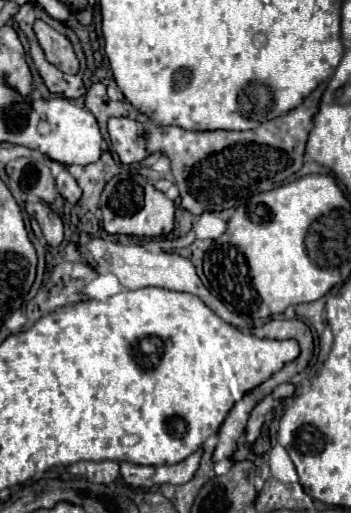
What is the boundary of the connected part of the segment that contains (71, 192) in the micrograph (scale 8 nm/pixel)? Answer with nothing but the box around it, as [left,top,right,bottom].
[56,170,82,204]

